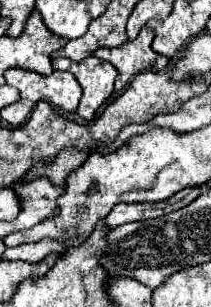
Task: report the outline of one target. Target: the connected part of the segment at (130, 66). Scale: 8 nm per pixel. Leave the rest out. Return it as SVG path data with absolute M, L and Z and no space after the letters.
M143 27L137 39L127 41L121 47L95 51L95 57L109 61L117 69L119 73L115 81L117 91L123 91L131 83L131 79L143 71L155 71L155 69L161 71L167 67L169 59L155 53L151 49L151 41L153 41L153 31L149 27Z

